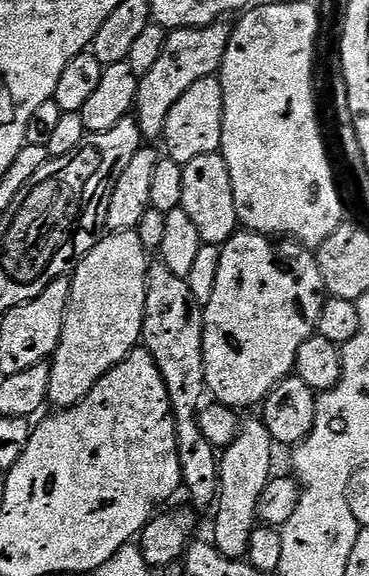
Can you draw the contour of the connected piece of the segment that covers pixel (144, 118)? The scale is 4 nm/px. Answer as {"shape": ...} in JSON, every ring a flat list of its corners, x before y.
{"shape":[[221,21,208,27,177,27,168,31,166,45,157,63,150,68,150,73,139,76,134,118,145,140,156,141,163,136,170,109,174,109,174,104,180,100,182,93,186,93,186,89,190,89,190,85,194,85,194,81,202,81,219,72,226,57,226,45,230,45,232,36,232,27,226,24]]}

